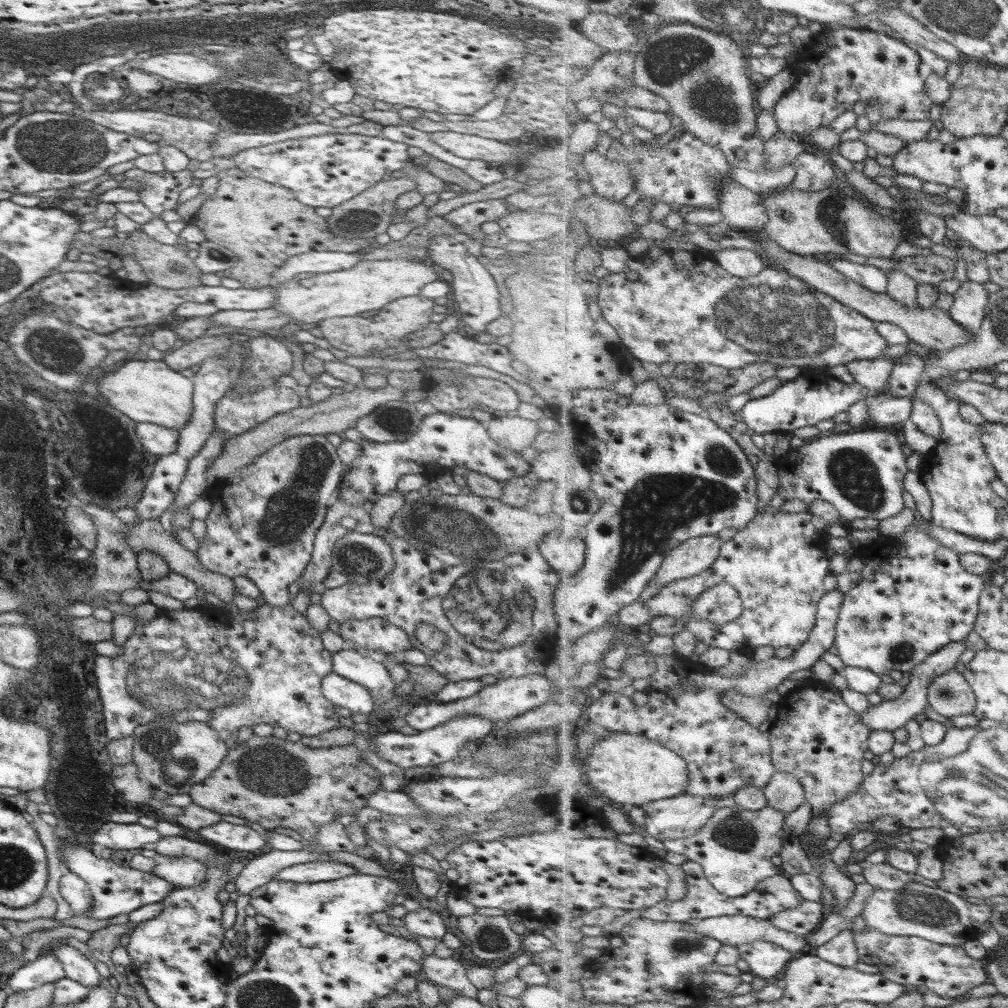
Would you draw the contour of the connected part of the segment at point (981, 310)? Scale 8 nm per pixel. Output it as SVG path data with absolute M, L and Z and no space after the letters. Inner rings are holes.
M971 279L963 281L961 288L954 294L949 314L973 336L980 331L985 320L990 295L983 284Z

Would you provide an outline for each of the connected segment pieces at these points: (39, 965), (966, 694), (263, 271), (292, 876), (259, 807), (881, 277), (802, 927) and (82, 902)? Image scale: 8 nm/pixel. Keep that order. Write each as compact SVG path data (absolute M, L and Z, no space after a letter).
M44 951L31 962L21 965L7 979L7 991L26 991L36 986L59 980L64 976L61 963L55 955Z
M955 669L937 676L927 691L930 706L949 719L972 714L977 708L974 690L964 673L959 673Z
M237 168L219 172L217 180L217 190L209 193L201 203L193 216L193 222L203 232L205 241L216 242L239 260L222 275L235 278L241 287L260 289L274 286L272 272L283 264L283 260L297 254L310 251L351 254L362 252L361 248L375 244L373 237L341 239L333 236L329 232L331 228L327 228L327 218L319 217L313 208L299 204L289 190L247 178L245 172Z
M313 861L281 869L273 879L301 884L328 884L356 873L357 870L345 863Z
M253 735L249 738L249 740L236 743L234 747L226 749L225 756L221 759L219 766L203 778L201 782L194 784L189 789L188 795L193 804L212 810L217 814L231 814L231 816L238 816L244 820L249 820L249 822L256 822L264 829L273 829L275 826L291 828L291 830L295 830L295 832L299 834L300 838L304 838L305 840L309 840L311 843L314 843L314 832L318 829L319 825L333 821L333 818L335 818L335 816L340 816L340 814L356 814L358 810L361 810L363 806L366 806L367 797L372 792L377 792L379 781L382 777L383 772L369 766L369 764L360 757L358 748L353 744L327 748L309 748L308 746L301 744L301 741L289 742L286 739L279 740L279 738L275 738L275 736L272 735L267 736L267 738L260 738L259 736Z
M814 256L821 262L832 266L835 270L842 272L847 278L858 282L861 286L878 293L887 293L889 288L889 277L887 273L878 266L871 264L857 264L842 259L830 262L820 256Z
M804 900L797 908L778 912L773 918L767 919L781 930L794 932L807 938L824 922L823 913L823 903Z
M63 871L58 881L58 891L63 900L69 905L70 914L88 914L94 903L89 887L75 874L70 871Z

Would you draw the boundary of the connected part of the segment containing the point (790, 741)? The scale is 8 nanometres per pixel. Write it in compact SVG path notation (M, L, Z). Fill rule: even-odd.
M815 678L803 681L802 686L790 695L782 697L777 716L768 731L771 736L772 761L778 771L795 775L805 787L806 802L811 806L812 817L827 815L830 808L846 796L856 794L866 775L861 770L865 750L868 750L873 729L863 724L862 716L855 712L841 694L825 686L813 688Z

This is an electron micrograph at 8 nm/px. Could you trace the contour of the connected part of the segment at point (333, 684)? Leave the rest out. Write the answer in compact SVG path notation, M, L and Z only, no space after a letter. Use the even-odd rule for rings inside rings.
M333 672L326 674L321 681L322 695L343 713L370 714L373 712L372 698L362 686L341 678Z

